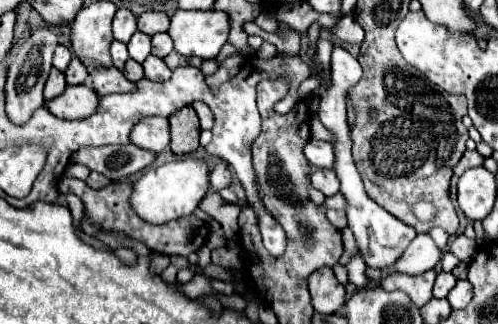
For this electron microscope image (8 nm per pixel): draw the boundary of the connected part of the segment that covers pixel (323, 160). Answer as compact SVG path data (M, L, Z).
M311 139L307 147L303 149L303 153L311 165L319 169L333 169L333 145L331 143Z

